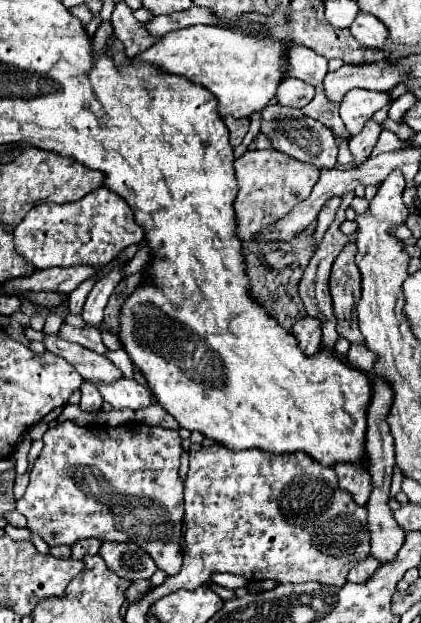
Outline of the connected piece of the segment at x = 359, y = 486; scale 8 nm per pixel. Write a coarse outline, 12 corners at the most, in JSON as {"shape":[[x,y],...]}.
{"shape":[[336,464],[338,486],[364,506],[372,492],[370,474],[352,464]]}

